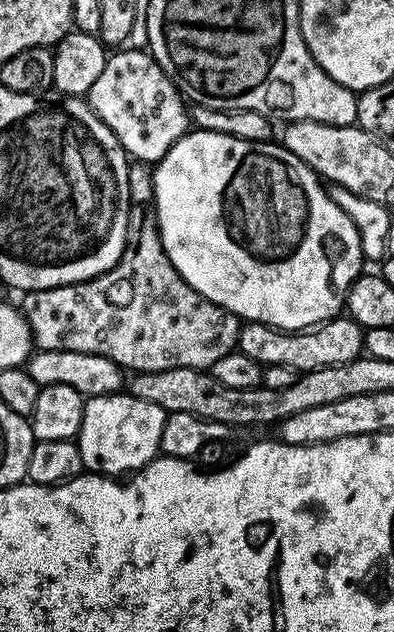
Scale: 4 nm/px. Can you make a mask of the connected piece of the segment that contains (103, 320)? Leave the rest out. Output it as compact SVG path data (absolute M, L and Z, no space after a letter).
M130 162L127 173L129 182L129 220L125 251L121 260L107 273L82 283L52 287L42 291L27 291L20 296L19 310L24 315L33 334L33 342L43 351L74 351L95 353L115 361L129 373L166 371L167 369L211 369L219 357L237 350L237 338L243 326L242 320L227 309L207 301L171 265L171 257L163 249L161 234L157 228L153 173L148 163Z

